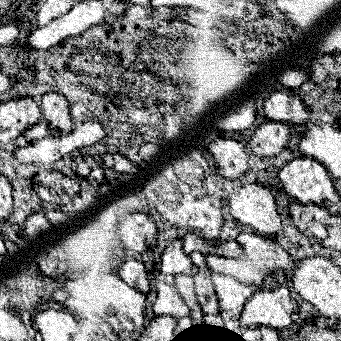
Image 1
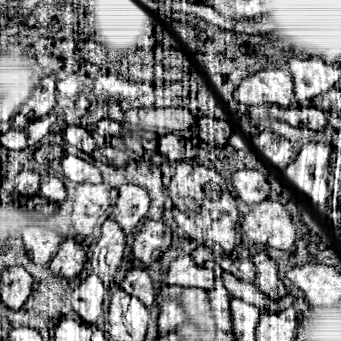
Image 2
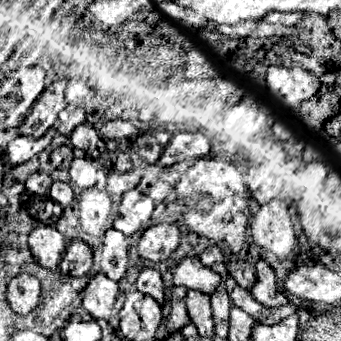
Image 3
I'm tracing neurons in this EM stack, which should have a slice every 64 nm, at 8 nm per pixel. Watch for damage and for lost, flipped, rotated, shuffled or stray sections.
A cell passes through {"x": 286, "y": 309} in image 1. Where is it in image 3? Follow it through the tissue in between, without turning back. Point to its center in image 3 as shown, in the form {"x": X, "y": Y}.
{"x": 266, "y": 339}

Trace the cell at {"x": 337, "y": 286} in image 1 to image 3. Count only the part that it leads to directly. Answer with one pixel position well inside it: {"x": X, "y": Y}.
{"x": 316, "y": 284}

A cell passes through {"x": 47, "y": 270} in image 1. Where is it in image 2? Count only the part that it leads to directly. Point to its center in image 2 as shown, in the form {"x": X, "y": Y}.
{"x": 70, "y": 260}

